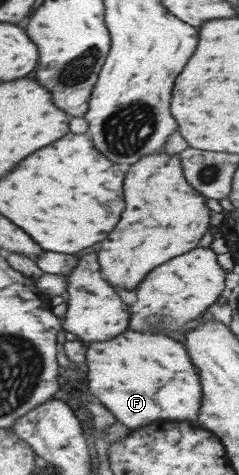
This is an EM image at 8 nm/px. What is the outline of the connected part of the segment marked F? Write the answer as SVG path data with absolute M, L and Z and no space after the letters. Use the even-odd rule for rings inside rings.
M126 328L123 333L119 333L119 337L113 337L111 341L89 343L85 346L88 393L118 422L135 430L153 421L173 420L191 423L193 419L197 420L201 407L201 383L187 351L183 349L181 339L177 343L165 335L133 333L131 329Z

